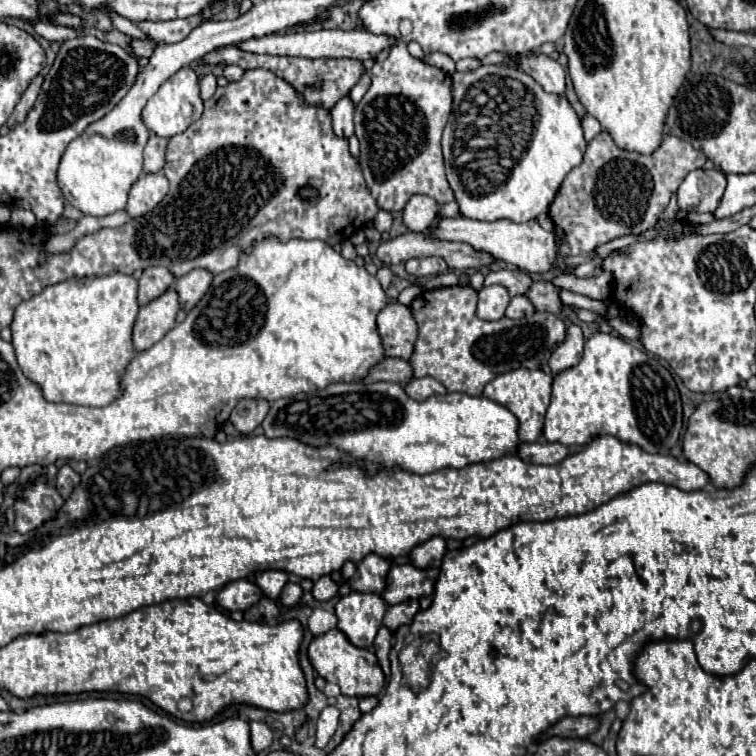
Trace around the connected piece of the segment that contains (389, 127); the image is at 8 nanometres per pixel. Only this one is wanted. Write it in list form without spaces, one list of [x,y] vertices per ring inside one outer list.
[[[399,42],[385,62],[375,62],[369,72],[371,86],[363,100],[355,108],[355,136],[361,144],[359,164],[363,178],[377,206],[387,212],[403,210],[405,202],[413,194],[425,194],[437,200],[437,204],[447,204],[455,200],[453,190],[445,178],[443,154],[441,154],[441,132],[451,114],[451,76],[443,70],[429,66],[407,52],[407,44]]]

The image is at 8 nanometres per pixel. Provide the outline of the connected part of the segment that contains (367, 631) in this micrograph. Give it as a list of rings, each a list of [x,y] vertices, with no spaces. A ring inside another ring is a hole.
[[[349,592],[335,604],[337,628],[357,648],[371,648],[385,612],[387,604],[379,594]]]

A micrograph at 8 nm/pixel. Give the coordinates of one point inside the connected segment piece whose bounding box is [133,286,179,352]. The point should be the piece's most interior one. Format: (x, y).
(156, 318)

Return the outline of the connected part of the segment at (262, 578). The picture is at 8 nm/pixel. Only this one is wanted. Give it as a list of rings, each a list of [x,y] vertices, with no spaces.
[[[265,570],[265,572],[255,574],[255,582],[265,592],[265,596],[277,600],[283,586],[287,584],[287,572],[283,572],[283,570]]]

